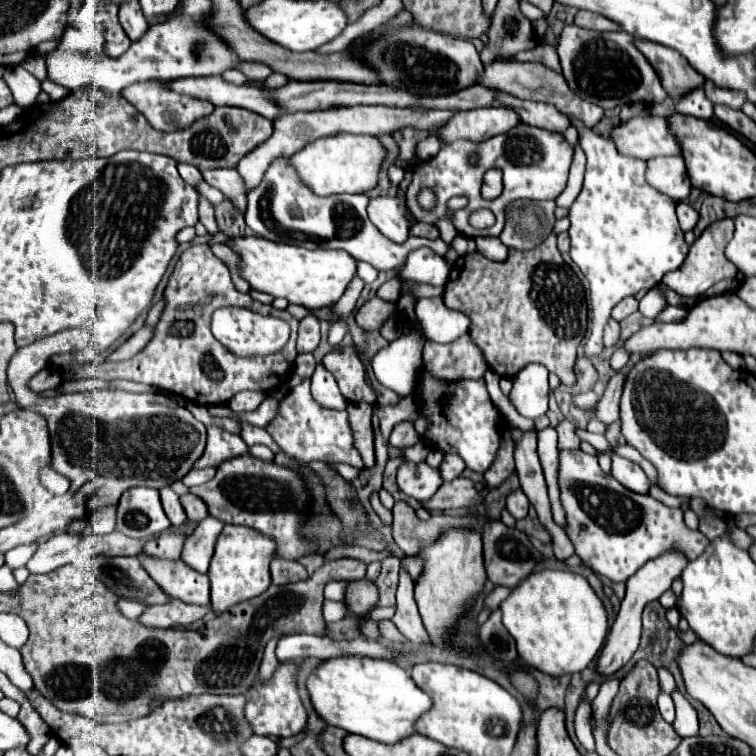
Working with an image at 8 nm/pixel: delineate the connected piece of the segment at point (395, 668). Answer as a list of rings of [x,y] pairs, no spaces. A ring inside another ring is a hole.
[[[341,656],[321,662],[309,674],[307,692],[315,712],[323,716],[327,724],[385,744],[395,744],[401,738],[411,736],[419,714],[431,708],[429,696],[411,684],[407,670],[395,662],[367,656]]]

